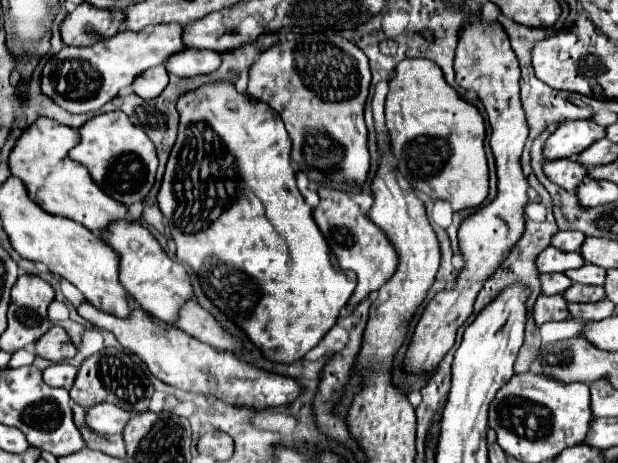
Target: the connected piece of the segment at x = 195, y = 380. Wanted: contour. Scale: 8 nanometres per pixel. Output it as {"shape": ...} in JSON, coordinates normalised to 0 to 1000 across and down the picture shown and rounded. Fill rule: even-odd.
{"shape":[[[134,652],[125,665],[125,674],[144,700],[183,717],[199,752],[222,765],[241,790],[248,812],[254,812],[267,829],[283,834],[290,842],[322,847],[322,851],[341,855],[341,860],[364,864],[371,873],[390,873],[390,877],[416,881],[416,886],[471,873],[487,847],[487,838],[481,834],[481,825],[474,816],[461,816],[461,812],[448,812],[448,808],[419,799],[400,782],[383,778],[374,760],[348,756],[345,747],[322,739],[322,734],[303,726],[299,717],[290,717],[290,708],[267,700],[267,695],[254,691],[251,683],[241,683],[241,674],[235,674],[225,661],[212,665],[206,687],[167,678],[157,665],[150,665],[144,652]]]}

